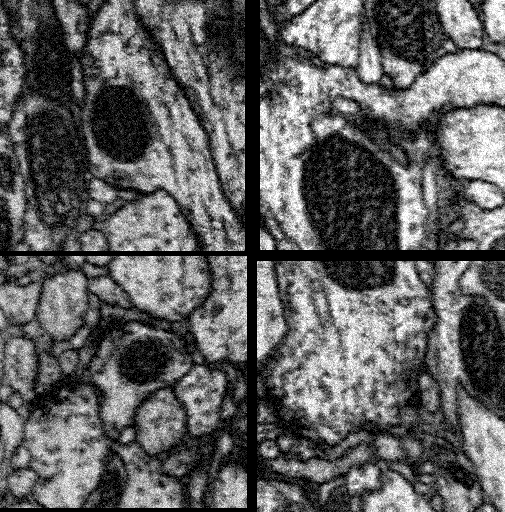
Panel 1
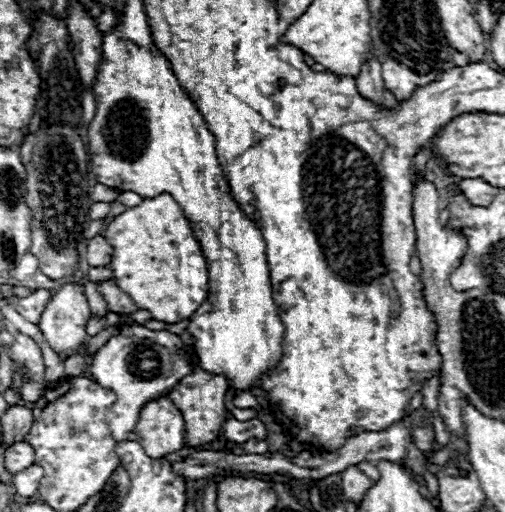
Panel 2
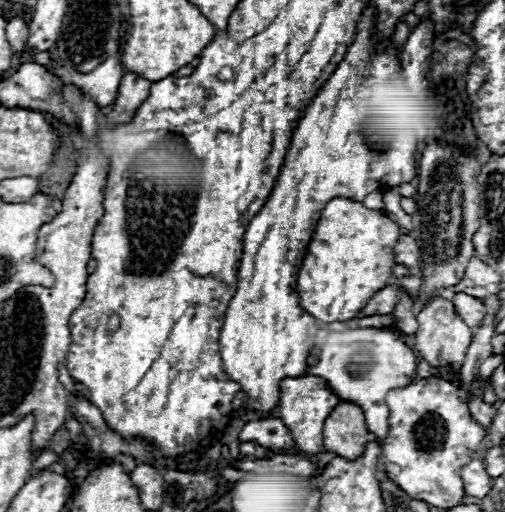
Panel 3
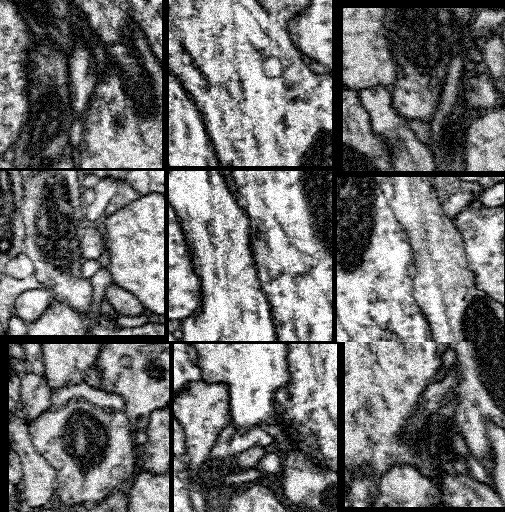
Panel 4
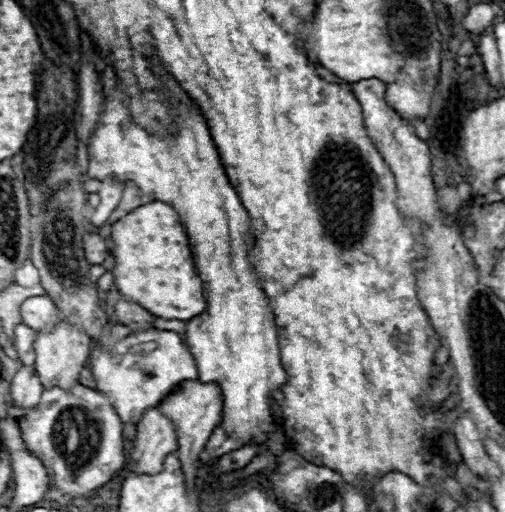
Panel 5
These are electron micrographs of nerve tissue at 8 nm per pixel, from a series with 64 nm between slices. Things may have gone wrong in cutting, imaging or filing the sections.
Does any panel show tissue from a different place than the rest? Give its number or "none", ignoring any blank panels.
none

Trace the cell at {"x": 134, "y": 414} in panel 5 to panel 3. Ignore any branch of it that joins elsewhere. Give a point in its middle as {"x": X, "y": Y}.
{"x": 361, "y": 366}

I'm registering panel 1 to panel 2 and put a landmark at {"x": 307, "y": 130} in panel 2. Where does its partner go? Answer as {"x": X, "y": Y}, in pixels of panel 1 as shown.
{"x": 311, "y": 128}

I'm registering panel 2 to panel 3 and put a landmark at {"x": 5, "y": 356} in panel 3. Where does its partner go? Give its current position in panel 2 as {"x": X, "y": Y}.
{"x": 499, "y": 356}

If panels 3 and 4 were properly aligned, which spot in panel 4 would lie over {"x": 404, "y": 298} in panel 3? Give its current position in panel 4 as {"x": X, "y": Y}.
{"x": 95, "y": 292}

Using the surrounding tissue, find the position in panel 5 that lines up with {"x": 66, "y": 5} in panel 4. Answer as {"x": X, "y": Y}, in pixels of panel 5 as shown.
{"x": 73, "y": 9}

